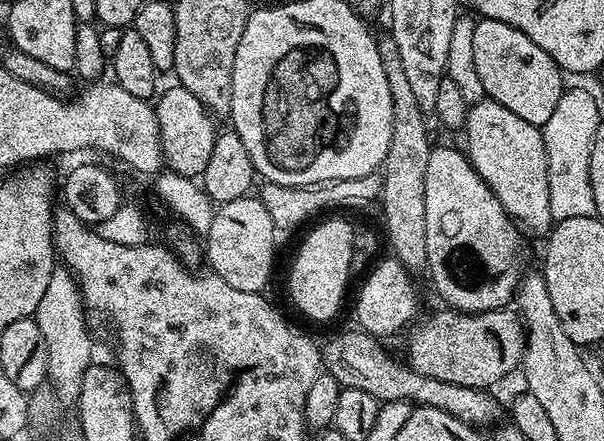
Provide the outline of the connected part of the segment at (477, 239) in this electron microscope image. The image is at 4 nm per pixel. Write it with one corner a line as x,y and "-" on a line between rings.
434,147
426,172
427,275
450,309
459,312
490,312
514,299
523,268
517,265
518,225
505,212
499,198
473,169
464,151

